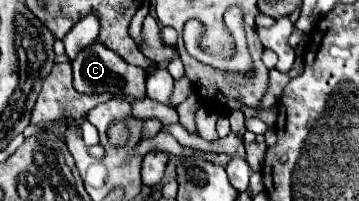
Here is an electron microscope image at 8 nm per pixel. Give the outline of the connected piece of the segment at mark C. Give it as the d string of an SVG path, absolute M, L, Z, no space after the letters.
M97 41L91 43L91 47L83 49L83 53L79 53L79 57L71 65L73 65L73 87L79 93L91 95L109 91L115 97L127 97L129 101L145 97L145 71L135 65L127 65L123 59L119 59L119 55L115 55Z

